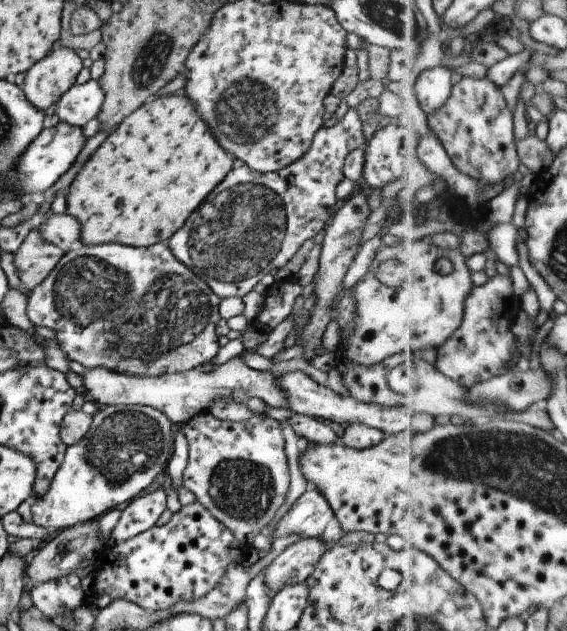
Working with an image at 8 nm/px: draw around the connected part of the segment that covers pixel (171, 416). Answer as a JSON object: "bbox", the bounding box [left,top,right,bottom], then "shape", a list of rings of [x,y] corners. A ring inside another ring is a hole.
{"bbox":[80,356,287,424],"shape":[[[234,356],[222,365],[208,372],[199,372],[198,367],[181,372],[159,376],[137,376],[115,372],[105,367],[84,368],[80,376],[84,396],[98,407],[138,404],[158,408],[172,424],[183,424],[188,418],[206,410],[217,400],[230,400],[245,404],[252,396],[258,397],[266,405],[287,408],[272,372],[248,368],[240,356]]]}

